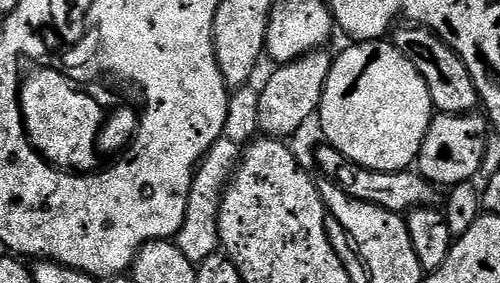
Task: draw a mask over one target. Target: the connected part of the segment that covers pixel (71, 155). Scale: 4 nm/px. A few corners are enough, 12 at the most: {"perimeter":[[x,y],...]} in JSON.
{"perimeter":[[52,71],[22,89],[32,146],[53,166],[91,172],[100,107]]}

